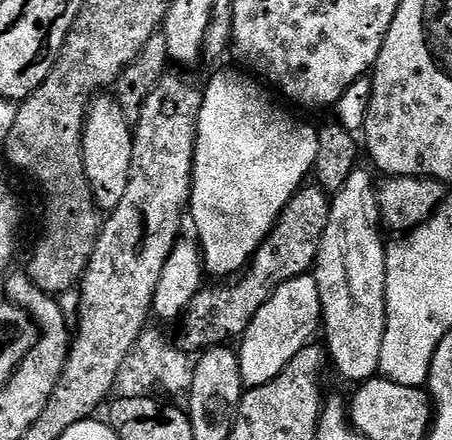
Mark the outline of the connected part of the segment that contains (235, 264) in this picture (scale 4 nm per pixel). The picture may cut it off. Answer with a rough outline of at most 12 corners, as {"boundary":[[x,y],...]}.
{"boundary":[[239,68],[203,86],[190,221],[239,274],[315,170],[315,124]]}

